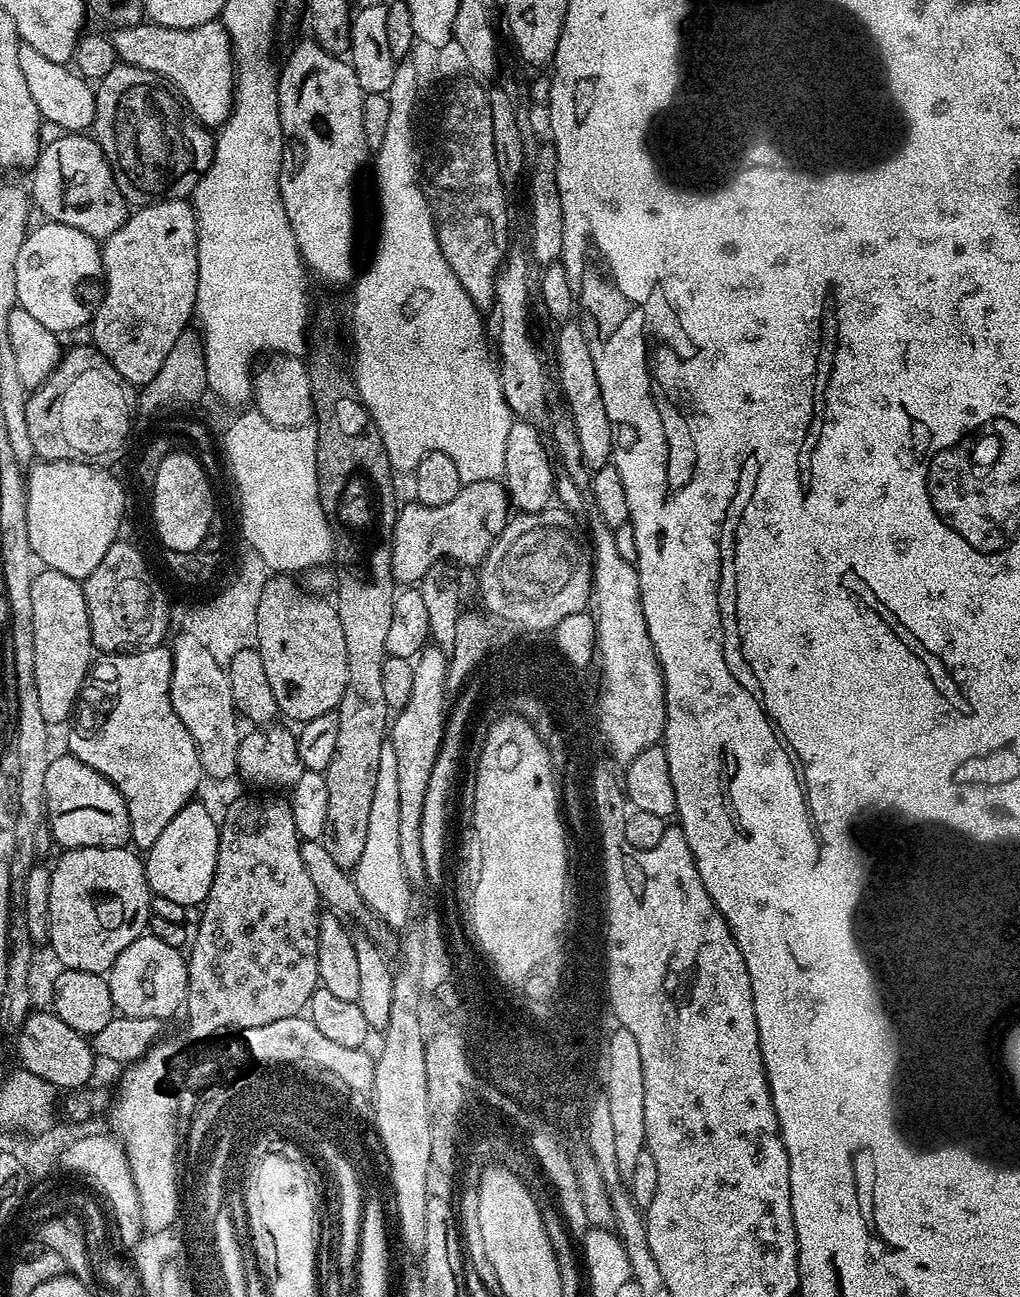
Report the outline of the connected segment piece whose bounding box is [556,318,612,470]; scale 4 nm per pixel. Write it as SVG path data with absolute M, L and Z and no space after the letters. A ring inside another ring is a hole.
M569 318L559 325L556 332L556 376L560 379L560 392L568 403L567 415L577 428L582 458L589 469L595 470L609 463L612 458L612 431L610 418L606 418L606 402L594 372L594 358L590 358L588 333Z

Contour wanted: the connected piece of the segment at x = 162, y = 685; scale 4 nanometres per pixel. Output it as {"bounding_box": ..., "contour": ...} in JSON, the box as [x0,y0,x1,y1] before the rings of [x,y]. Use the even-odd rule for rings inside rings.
{"bounding_box":[67,646,202,850],"contour":[[[164,646],[101,655],[88,669],[88,677],[80,688],[79,707],[75,709],[72,729],[68,732],[67,751],[86,762],[86,766],[98,770],[98,774],[106,777],[122,794],[128,811],[131,843],[140,850],[152,848],[170,818],[193,803],[195,796],[192,795],[202,779],[194,738],[171,706],[171,676],[172,653]]]}

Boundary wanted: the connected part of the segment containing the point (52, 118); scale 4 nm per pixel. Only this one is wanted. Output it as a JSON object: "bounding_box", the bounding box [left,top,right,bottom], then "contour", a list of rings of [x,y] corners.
{"bounding_box":[17,42,96,134],"contour":[[[23,42],[17,43],[18,66],[26,77],[26,86],[34,98],[34,106],[38,106],[41,117],[68,134],[80,134],[93,127],[96,119],[96,94],[93,85],[75,71],[65,65],[50,62],[50,58],[42,58],[34,46]]]}

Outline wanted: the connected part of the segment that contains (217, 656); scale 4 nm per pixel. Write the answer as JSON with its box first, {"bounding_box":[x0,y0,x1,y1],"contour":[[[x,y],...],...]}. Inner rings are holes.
{"bounding_box":[170,546,272,668],"contour":[[[249,546],[243,550],[238,566],[246,571],[239,574],[232,586],[226,587],[204,602],[182,606],[178,609],[175,607],[170,616],[173,625],[179,631],[195,637],[209,651],[214,660],[225,668],[233,660],[234,655],[253,639],[258,602],[261,601],[262,590],[265,589],[265,584],[272,574],[258,552]]]}

